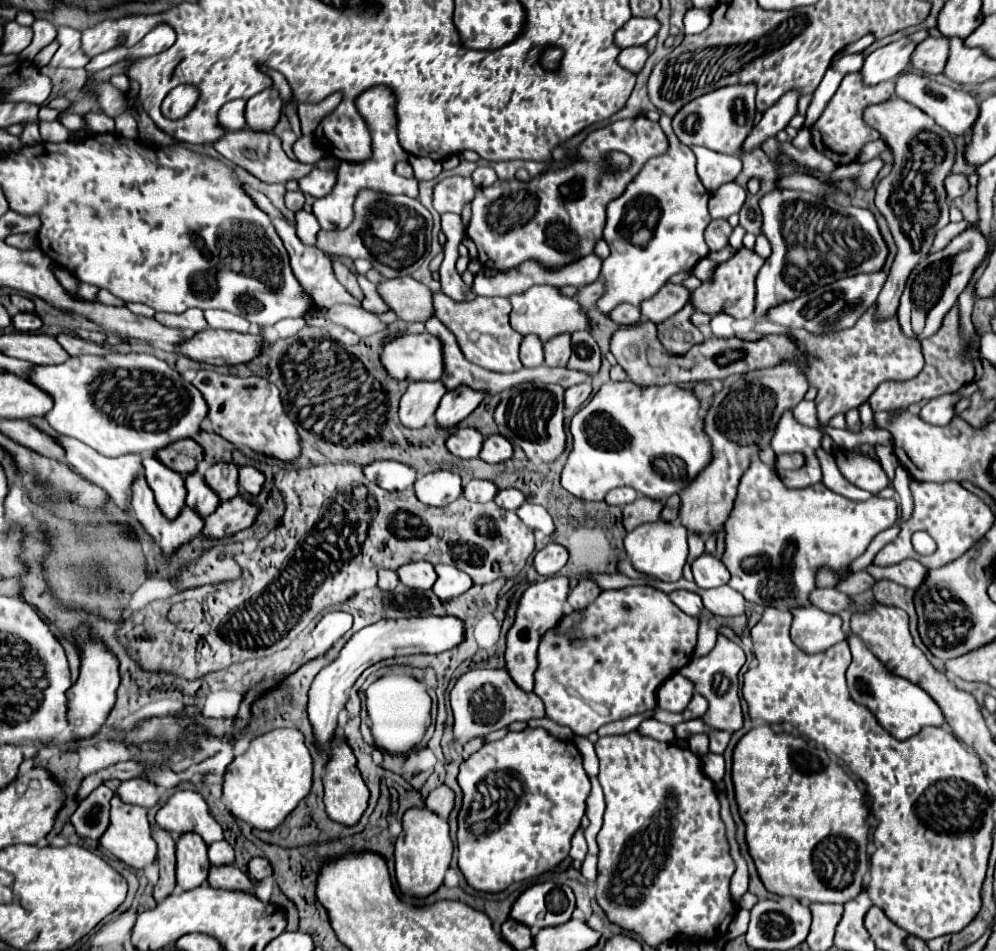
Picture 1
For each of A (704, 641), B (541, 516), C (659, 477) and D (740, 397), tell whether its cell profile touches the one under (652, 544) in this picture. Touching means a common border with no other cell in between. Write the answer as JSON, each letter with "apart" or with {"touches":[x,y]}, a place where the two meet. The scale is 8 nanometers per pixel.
{"A":"apart","B":"apart","C":"apart","D":{"touches":[685,527]}}

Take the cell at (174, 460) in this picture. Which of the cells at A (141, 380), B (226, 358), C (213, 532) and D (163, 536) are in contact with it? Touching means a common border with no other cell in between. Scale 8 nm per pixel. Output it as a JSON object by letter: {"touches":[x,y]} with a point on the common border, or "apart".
{"A":{"touches":[176,442]},"B":"apart","C":"apart","D":"apart"}

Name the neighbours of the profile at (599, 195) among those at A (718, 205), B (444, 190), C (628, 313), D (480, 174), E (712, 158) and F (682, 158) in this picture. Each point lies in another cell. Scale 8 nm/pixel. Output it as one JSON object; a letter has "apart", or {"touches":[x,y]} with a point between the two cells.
{"A":"apart","B":{"touches":[468,201]},"C":"apart","D":{"touches":[487,186]},"E":"apart","F":{"touches":[636,176]}}

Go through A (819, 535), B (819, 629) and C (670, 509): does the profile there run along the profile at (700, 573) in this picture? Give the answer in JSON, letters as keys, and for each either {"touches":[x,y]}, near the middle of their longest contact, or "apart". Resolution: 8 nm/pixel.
{"A":{"touches":[727,569]},"B":"apart","C":"apart"}

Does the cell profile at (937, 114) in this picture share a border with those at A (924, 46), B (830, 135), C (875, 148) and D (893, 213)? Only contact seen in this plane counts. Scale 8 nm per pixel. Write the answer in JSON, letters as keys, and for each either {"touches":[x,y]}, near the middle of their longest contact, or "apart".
{"A":{"touches":[920,72]},"B":{"touches":[894,88]},"C":"apart","D":{"touches":[924,112]}}

